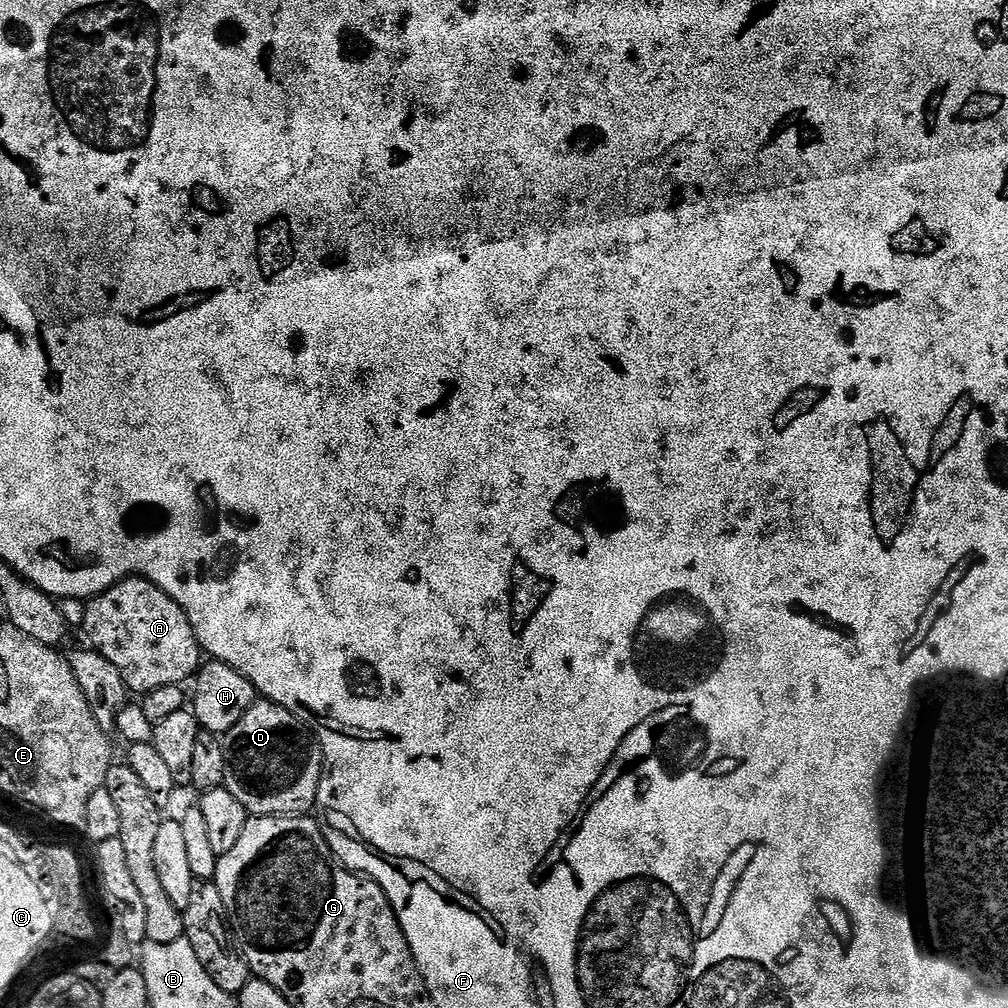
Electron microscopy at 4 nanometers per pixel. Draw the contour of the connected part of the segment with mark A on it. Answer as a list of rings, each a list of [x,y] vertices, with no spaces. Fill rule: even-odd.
[[[130,576],[87,601],[82,628],[88,631],[87,643],[118,669],[132,694],[158,690],[158,686],[183,685],[202,667],[202,649],[190,618],[170,594],[142,576]]]

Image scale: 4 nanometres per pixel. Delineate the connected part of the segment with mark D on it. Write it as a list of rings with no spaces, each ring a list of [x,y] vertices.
[[[257,699],[250,710],[238,718],[238,726],[223,733],[222,743],[228,759],[226,787],[238,802],[242,802],[242,806],[246,806],[249,817],[294,816],[311,813],[316,808],[320,776],[324,773],[324,751],[316,740],[316,733],[290,710],[272,700]]]

